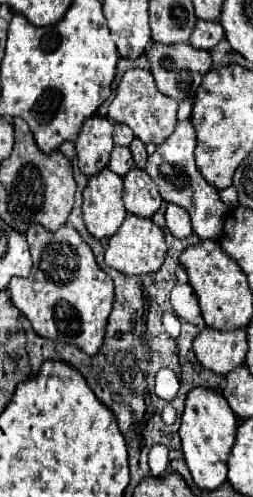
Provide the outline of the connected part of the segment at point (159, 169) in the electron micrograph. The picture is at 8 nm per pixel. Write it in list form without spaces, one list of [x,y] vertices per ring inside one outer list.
[[[178,121],[172,135],[162,145],[158,145],[156,151],[148,157],[146,173],[158,185],[160,195],[166,203],[176,203],[190,213],[192,229],[200,239],[220,241],[222,225],[224,225],[228,208],[222,203],[218,189],[214,189],[200,175],[196,161],[194,161],[194,147],[196,147],[196,133],[194,133],[192,123],[190,121]]]

